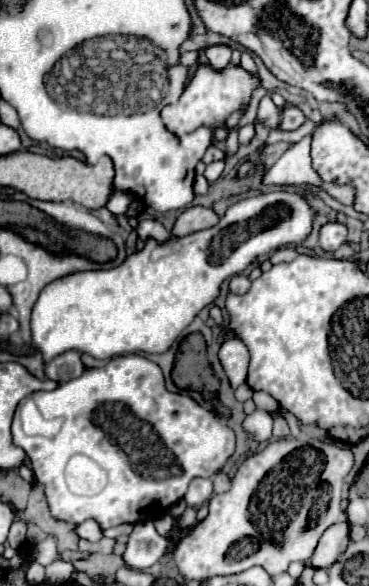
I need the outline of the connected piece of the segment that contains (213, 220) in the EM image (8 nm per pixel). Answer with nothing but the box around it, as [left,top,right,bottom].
[174,206,218,236]

